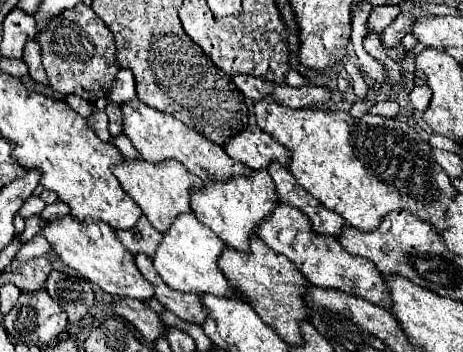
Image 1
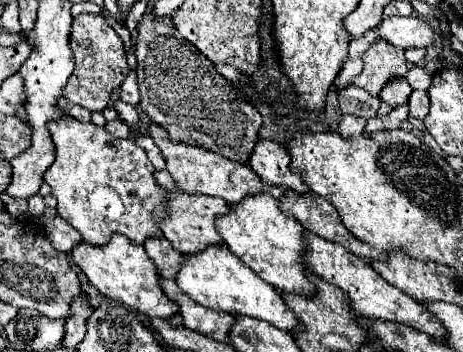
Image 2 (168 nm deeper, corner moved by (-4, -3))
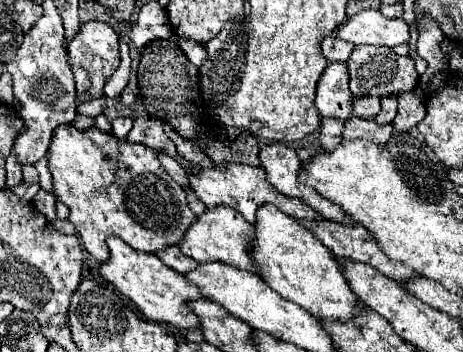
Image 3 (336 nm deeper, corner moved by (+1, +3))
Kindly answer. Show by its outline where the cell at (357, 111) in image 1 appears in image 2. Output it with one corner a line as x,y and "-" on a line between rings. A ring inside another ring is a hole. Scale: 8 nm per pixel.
343,114
341,116
341,122
339,122
339,128
337,128
337,134
343,136
343,138
351,138
355,134
363,134
365,122
367,122
365,118
357,118
357,116

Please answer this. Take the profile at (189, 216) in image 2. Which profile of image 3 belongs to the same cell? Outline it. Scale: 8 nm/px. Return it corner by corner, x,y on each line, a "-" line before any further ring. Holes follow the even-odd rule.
214,206
214,208
206,208
206,212
200,214
192,222
192,226
186,230
186,234
184,234
184,238
180,240
178,246
186,256
194,258
200,264
220,260
220,262
232,264
232,266
242,268
242,270
256,272
252,260
248,258
248,244
250,244
252,238
254,238
252,224
246,222
234,208
230,208
230,206

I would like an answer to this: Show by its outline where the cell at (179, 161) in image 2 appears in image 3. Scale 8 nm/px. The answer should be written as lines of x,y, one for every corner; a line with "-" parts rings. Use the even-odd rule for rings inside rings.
188,162
188,168
190,172
186,174
188,176
188,182
190,182
190,188
196,192
196,196
206,204
206,208
212,208
212,206
232,206
234,210
238,210
250,224
254,222
254,214
258,210
258,206
270,202
274,204
278,210
286,212
288,216
292,218
318,218
318,214
306,206
304,202
300,202
298,198
290,198
290,196
284,196
280,192
276,192
264,178
264,170
262,168
256,168
256,166
240,166
240,164
214,164
212,168
204,168
196,162

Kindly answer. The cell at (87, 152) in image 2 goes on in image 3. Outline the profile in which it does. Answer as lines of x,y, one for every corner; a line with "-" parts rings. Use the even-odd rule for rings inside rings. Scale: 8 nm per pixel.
60,124
54,128
52,144
48,150
48,168
52,174
54,194
70,210
68,220
76,226
84,248
98,260
108,260
106,238
110,234
122,238
128,246
140,252
152,252
178,244
184,236
184,230
196,220
196,214
188,208
184,190
176,184
160,166
156,152
142,144
132,144
126,138
116,138
114,134
102,132
96,126
88,130
78,130
72,124

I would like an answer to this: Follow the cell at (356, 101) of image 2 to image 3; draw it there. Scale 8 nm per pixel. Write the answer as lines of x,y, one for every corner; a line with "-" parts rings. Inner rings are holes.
360,96
352,98
352,116
358,118
374,118
380,112
380,98
376,96

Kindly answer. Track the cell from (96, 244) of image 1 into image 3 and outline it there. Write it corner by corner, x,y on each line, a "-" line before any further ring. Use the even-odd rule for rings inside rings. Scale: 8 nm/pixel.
110,236
108,242
110,248
110,258
106,262
98,264
98,274
110,282
118,292
128,296
140,310
142,314
152,320
152,322
162,322
162,324
172,324
176,328
194,328
198,326
198,318
192,310
186,308
188,300
202,298
200,292
184,278
184,274
178,274
176,270
164,266
156,254
146,254
130,248
126,242
122,242
118,236

